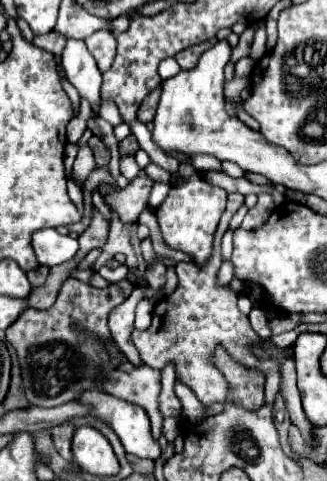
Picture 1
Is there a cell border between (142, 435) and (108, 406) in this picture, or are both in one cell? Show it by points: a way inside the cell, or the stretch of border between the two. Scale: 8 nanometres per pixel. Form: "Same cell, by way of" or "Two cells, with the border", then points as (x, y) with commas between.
Same cell, by way of (140, 430), (118, 409)

